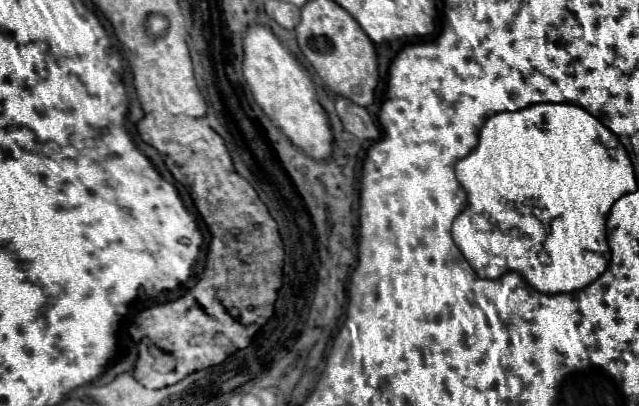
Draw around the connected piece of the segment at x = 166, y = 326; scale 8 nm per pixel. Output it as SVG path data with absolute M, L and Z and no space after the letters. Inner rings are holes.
M185 294L181 296L179 300L175 302L167 302L167 304L159 304L159 306L153 306L153 308L146 308L139 313L135 322L131 324L129 328L129 334L131 338L139 344L139 360L135 364L135 378L139 378L139 382L143 382L145 388L163 388L163 386L169 386L169 384L175 384L179 380L183 380L185 376L189 376L191 372L197 372L197 370L205 370L213 364L219 364L223 362L227 356L225 354L233 354L235 350L239 348L245 348L249 346L249 336L253 340L253 334L255 334L255 328L253 326L243 326L243 324L237 324L237 344L223 332L223 326L221 322L217 320L211 320L205 310L197 304L197 300L191 296L191 294ZM149 346L157 346L159 350L163 352L169 352L175 356L175 368L167 374L163 372L155 372L153 370L153 356L149 352Z

